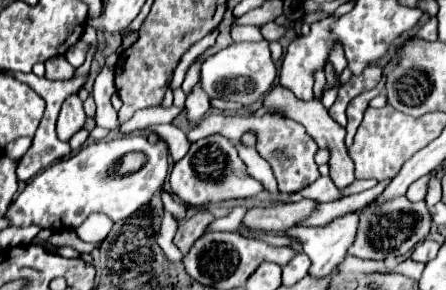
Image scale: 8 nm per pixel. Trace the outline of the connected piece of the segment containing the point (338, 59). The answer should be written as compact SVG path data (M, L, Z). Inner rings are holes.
M334 45L334 47L332 47L330 61L332 61L332 65L334 65L336 73L340 75L340 71L346 67L346 57L344 57L344 51L342 51L342 45Z

